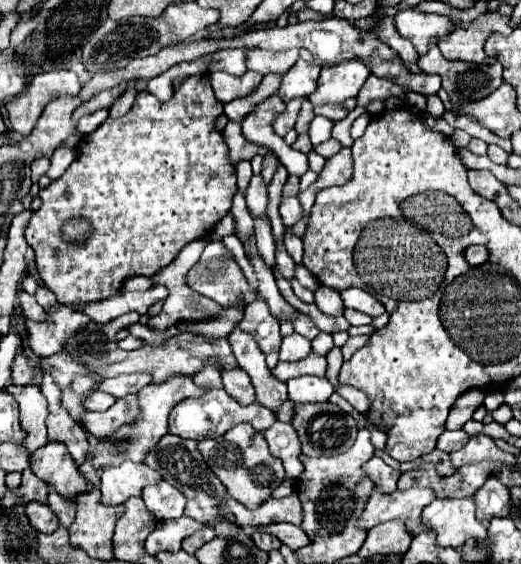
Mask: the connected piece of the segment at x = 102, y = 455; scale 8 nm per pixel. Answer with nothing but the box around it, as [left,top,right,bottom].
[90,376,204,470]

